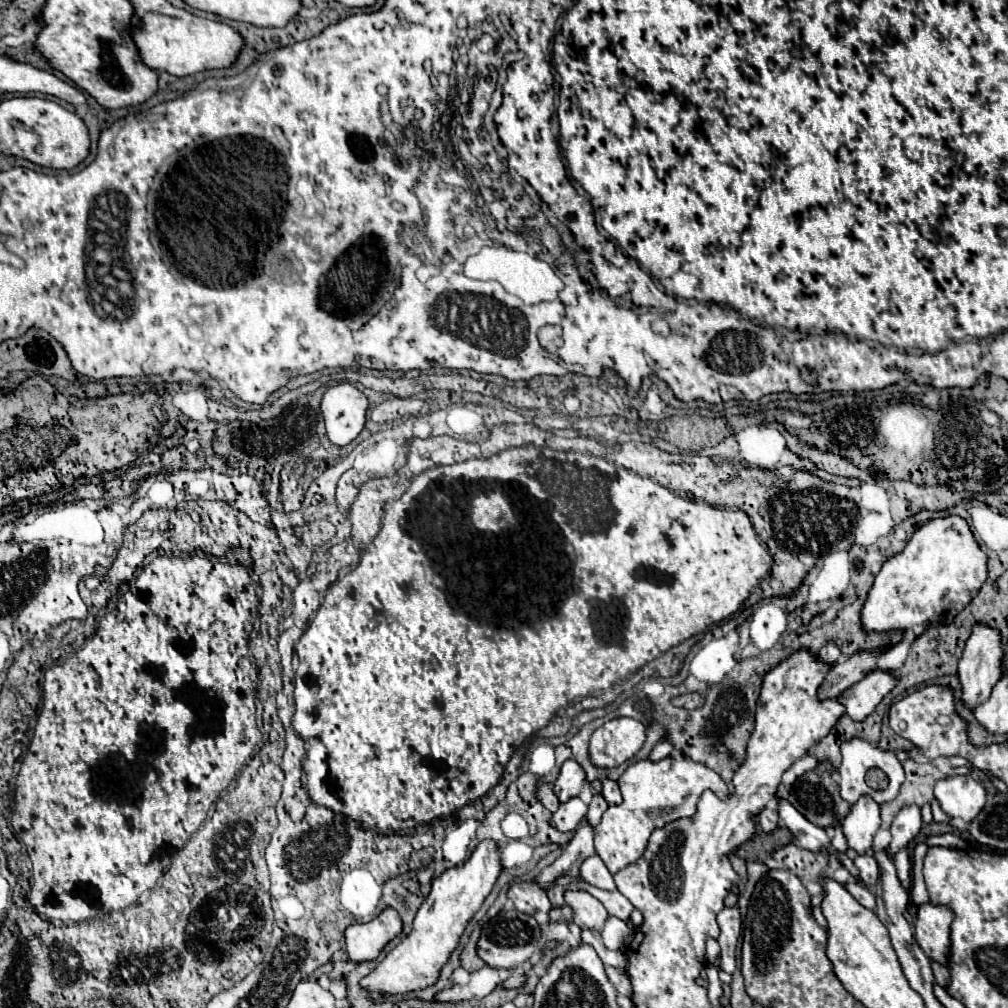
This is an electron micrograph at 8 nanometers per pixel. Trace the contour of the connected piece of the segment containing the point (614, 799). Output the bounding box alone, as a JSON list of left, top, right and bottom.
[603,780,621,804]

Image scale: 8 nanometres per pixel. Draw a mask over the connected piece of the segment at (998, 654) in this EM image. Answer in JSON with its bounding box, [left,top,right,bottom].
[959,624,1003,710]

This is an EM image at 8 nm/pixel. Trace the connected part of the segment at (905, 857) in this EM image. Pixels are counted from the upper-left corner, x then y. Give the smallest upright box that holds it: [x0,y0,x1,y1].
[893,850,911,890]

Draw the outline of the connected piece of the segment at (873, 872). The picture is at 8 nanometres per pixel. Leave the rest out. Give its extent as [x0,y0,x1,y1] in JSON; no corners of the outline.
[853,856,879,886]

